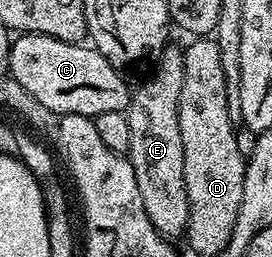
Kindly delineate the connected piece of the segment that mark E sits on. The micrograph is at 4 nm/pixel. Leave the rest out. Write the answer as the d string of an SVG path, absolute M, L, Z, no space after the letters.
M168 43L163 53L154 62L155 70L151 78L131 95L131 104L125 112L129 119L129 147L126 156L137 175L137 191L141 191L141 203L145 203L145 215L155 230L168 239L182 238L189 223L189 195L185 187L185 147L181 147L181 127L179 126L179 104L181 103L181 83L185 83L185 63L183 49Z

